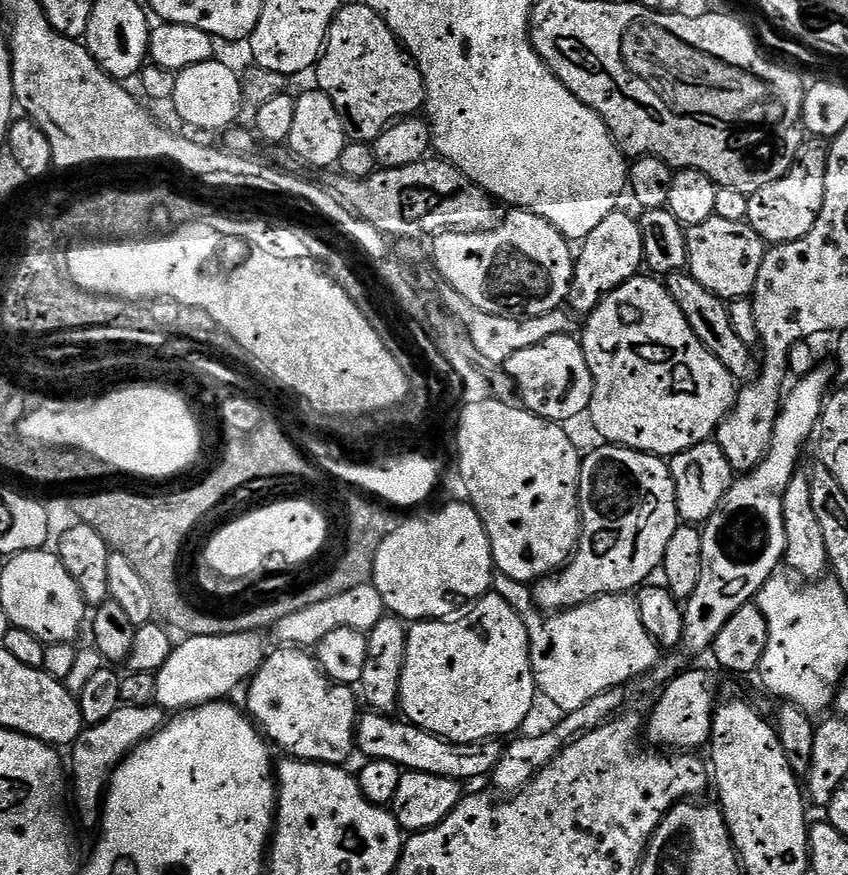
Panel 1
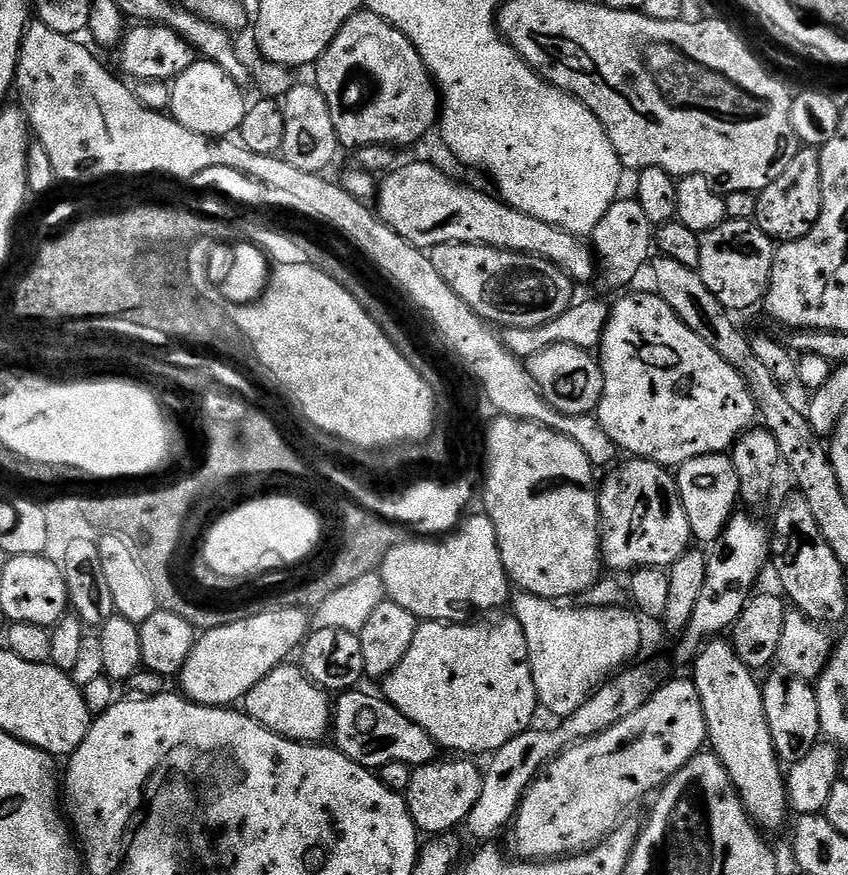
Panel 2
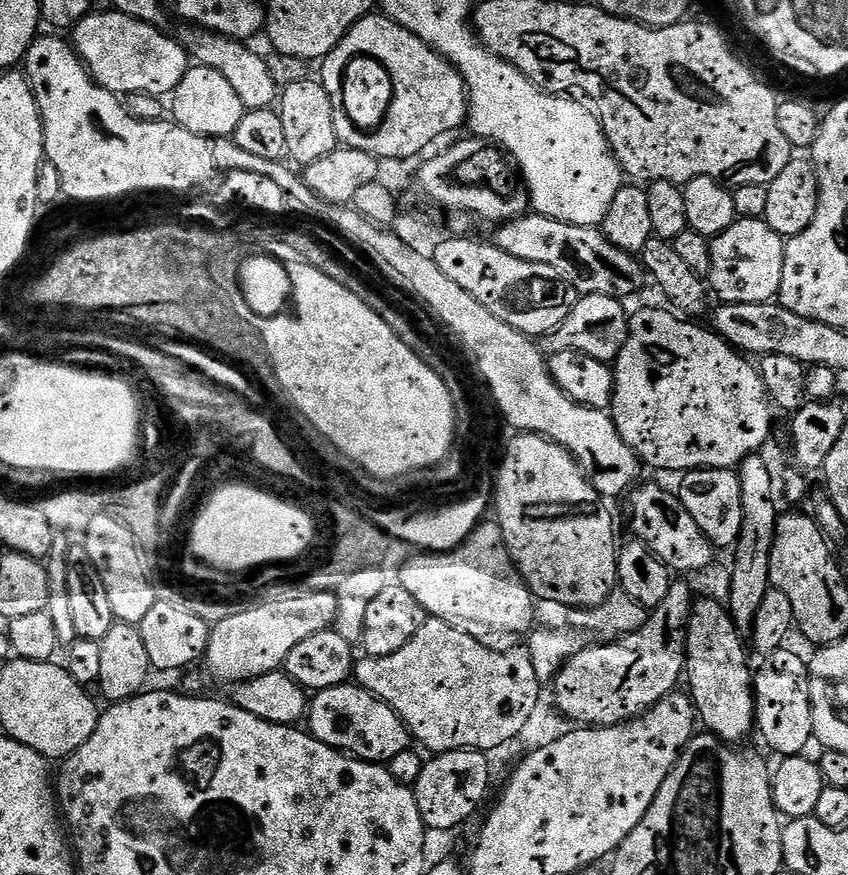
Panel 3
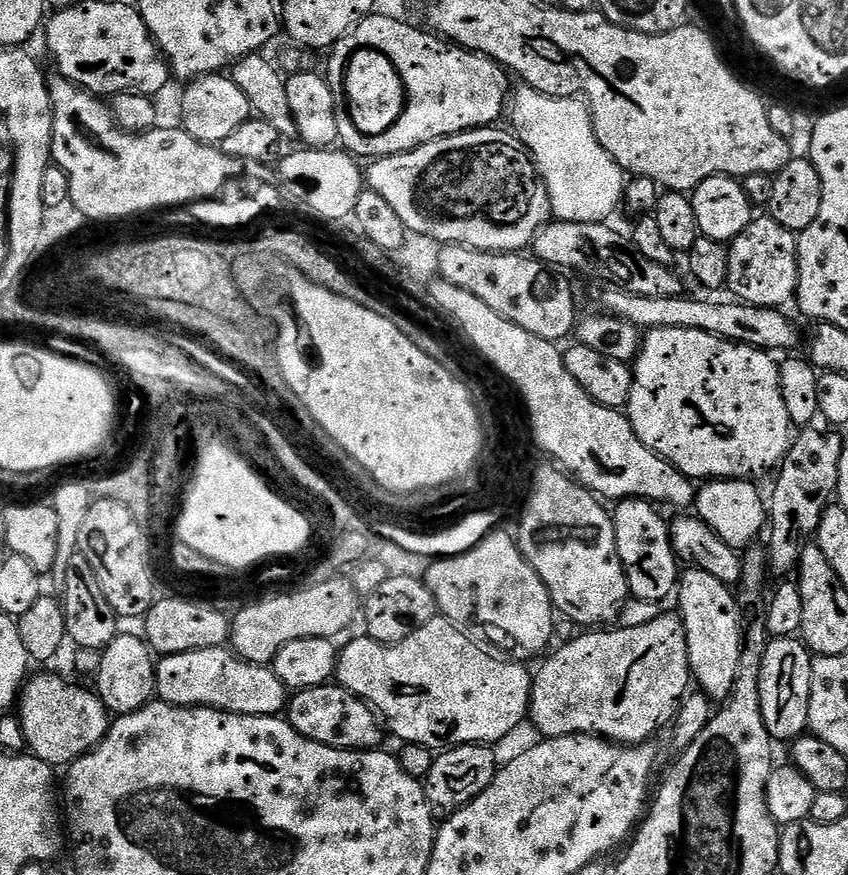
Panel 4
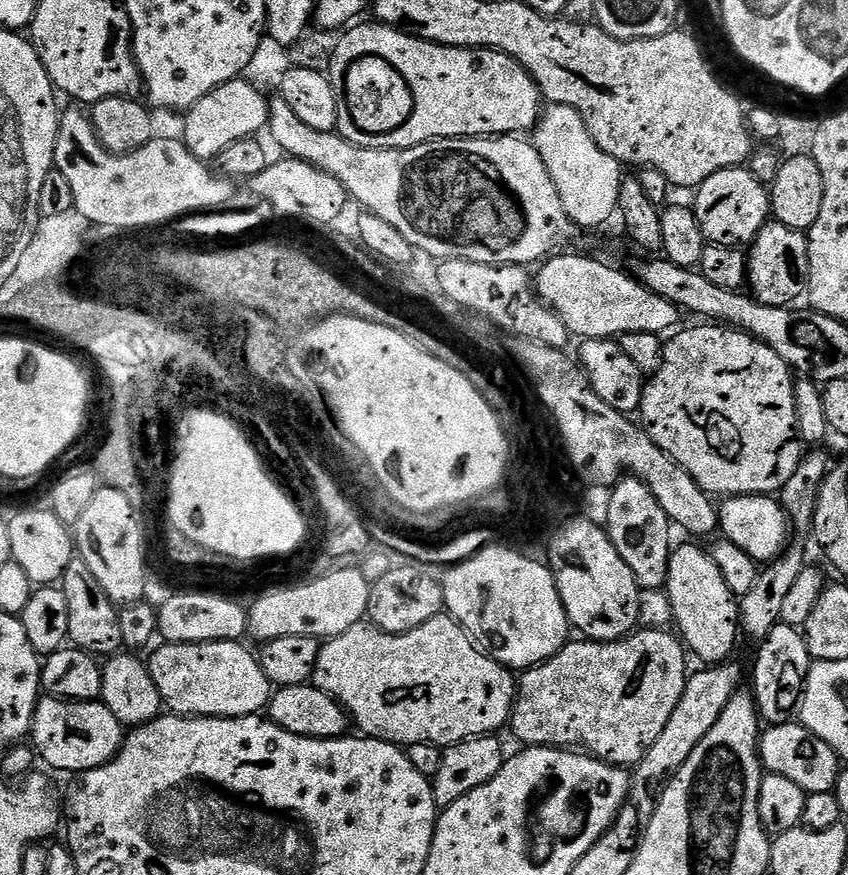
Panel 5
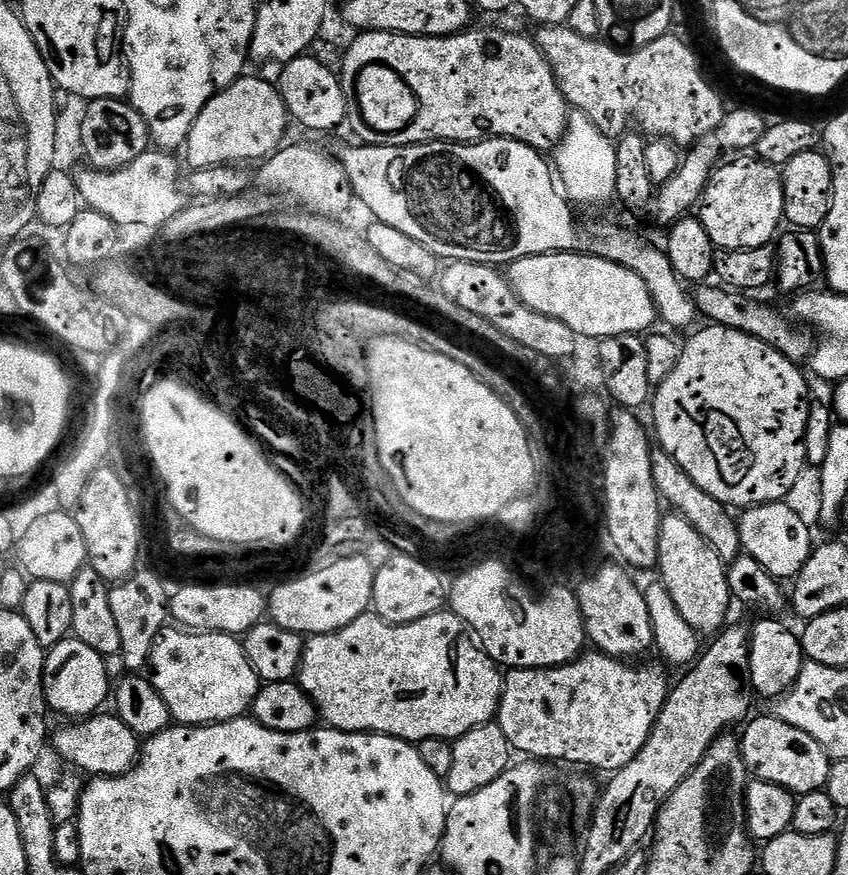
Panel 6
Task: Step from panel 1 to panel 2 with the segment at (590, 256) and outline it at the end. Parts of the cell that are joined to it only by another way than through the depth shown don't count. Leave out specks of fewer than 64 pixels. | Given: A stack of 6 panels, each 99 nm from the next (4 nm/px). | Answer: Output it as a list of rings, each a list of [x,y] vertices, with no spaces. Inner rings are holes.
[[[617,198],[610,206],[610,210],[606,210],[602,222],[598,222],[598,226],[591,234],[590,243],[599,267],[602,269],[602,276],[604,272],[609,286],[612,288],[625,287],[624,289],[627,289],[629,287],[627,284],[643,268],[645,271],[646,265],[653,255],[654,225],[650,222],[650,218],[646,218],[642,206],[635,198],[624,199]]]

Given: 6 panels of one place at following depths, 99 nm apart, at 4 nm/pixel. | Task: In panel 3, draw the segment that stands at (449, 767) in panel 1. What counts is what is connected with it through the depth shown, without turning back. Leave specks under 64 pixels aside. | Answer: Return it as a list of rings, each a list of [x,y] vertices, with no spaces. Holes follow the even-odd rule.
[[[355,682],[330,686],[311,697],[306,713],[306,728],[312,737],[339,752],[347,752],[357,760],[368,760],[372,764],[387,765],[388,761],[409,751],[410,733],[399,714],[386,702],[379,700],[373,692],[367,692]]]

